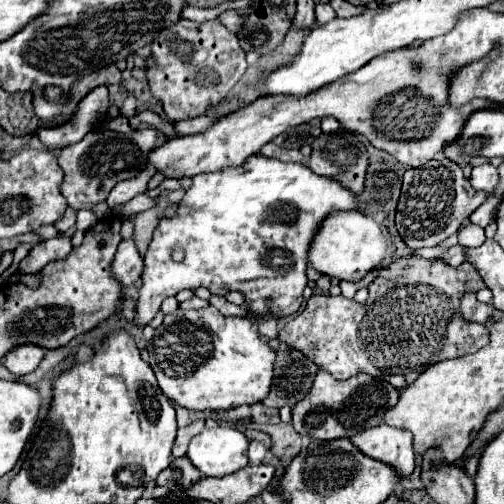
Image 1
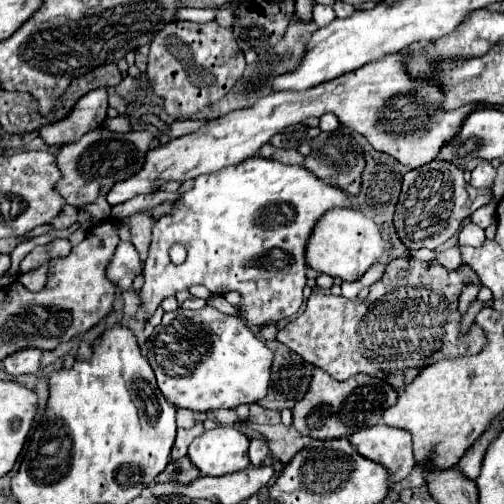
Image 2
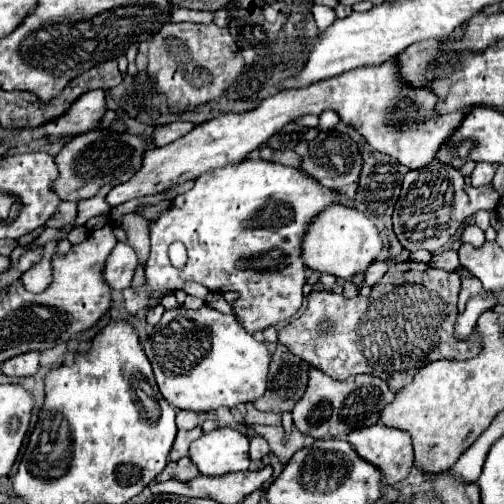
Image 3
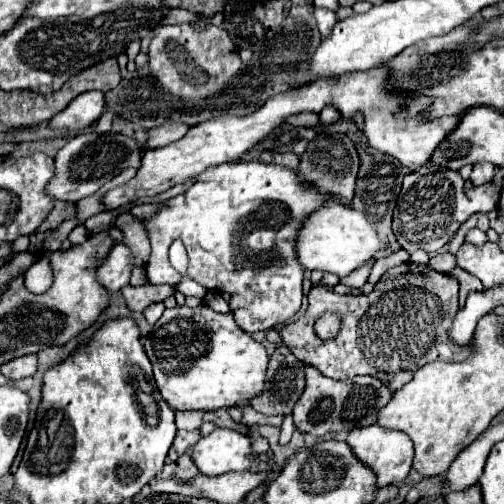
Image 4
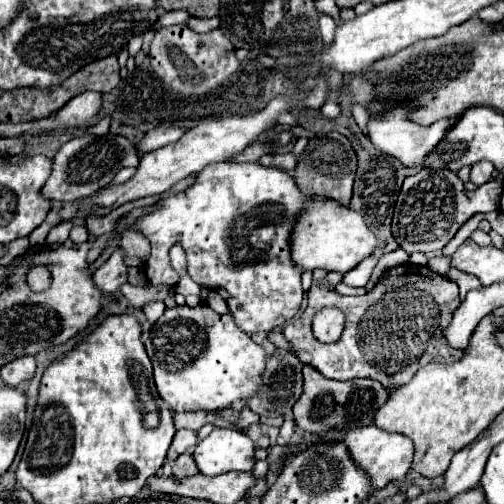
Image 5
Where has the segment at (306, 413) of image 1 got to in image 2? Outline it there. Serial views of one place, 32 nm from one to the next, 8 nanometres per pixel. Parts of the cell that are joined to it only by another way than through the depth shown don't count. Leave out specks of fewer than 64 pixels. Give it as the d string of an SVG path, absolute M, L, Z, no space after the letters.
M316 368L312 374L312 384L306 396L296 402L292 408L294 428L310 438L332 440L332 438L348 438L352 432L360 428L370 428L382 422L382 414L386 408L396 404L398 392L384 380L372 378L368 374L356 374L344 382L334 380L324 370Z

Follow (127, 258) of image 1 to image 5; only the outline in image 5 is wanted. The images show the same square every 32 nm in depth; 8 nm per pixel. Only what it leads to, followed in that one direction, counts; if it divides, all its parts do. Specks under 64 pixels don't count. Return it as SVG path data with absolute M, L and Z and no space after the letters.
M116 248L112 256L94 272L96 286L104 292L116 292L122 284L128 282L128 266L126 266L126 256L124 248Z

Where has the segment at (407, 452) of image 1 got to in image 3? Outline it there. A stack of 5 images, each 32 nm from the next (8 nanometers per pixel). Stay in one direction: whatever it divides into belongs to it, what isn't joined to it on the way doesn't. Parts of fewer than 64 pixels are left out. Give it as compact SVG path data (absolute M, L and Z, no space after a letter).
M376 424L348 434L346 440L356 448L360 458L372 462L384 472L386 484L404 480L414 466L412 440L404 430Z

